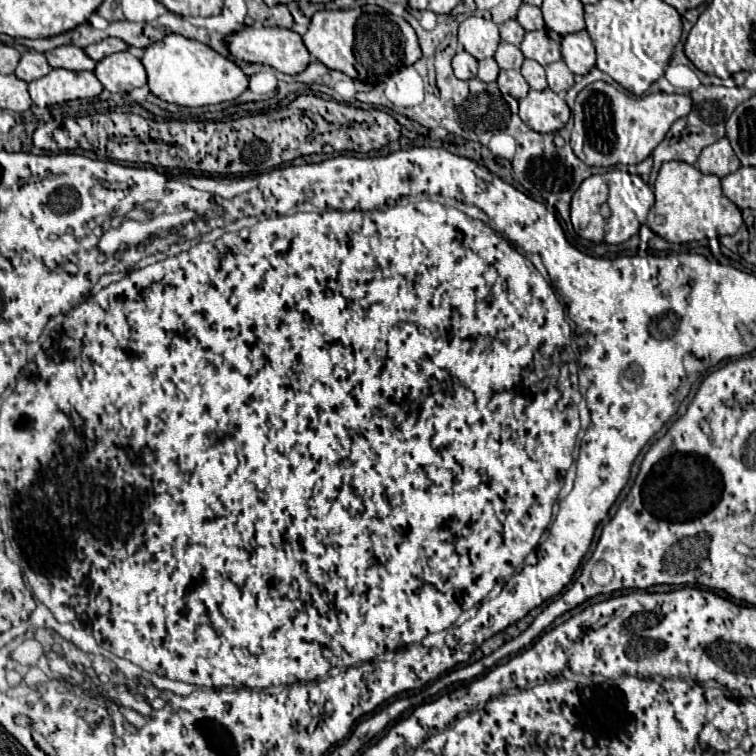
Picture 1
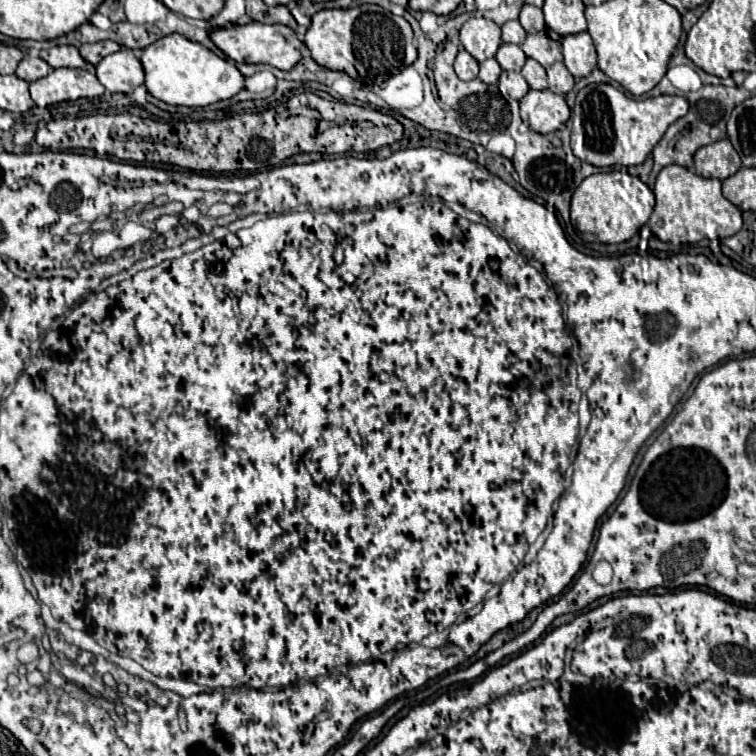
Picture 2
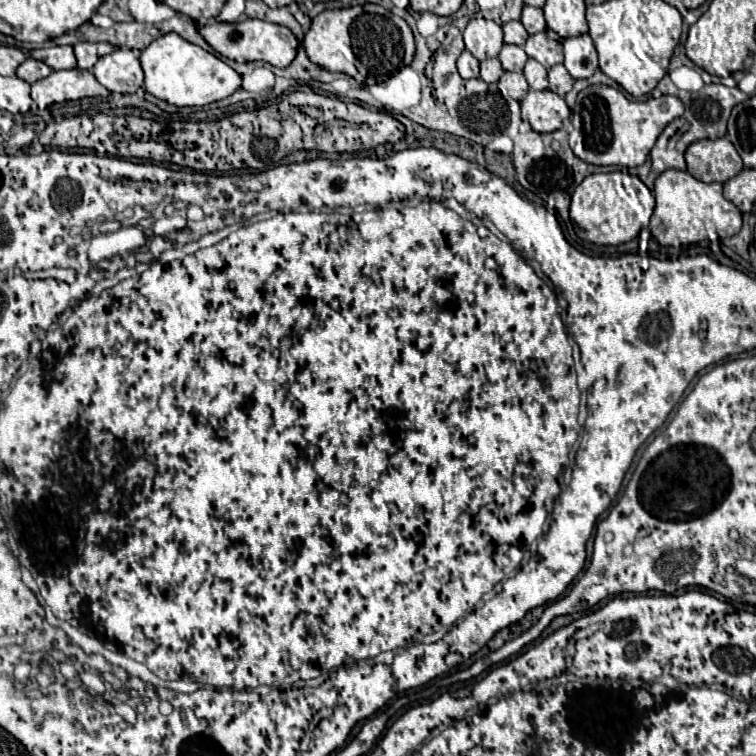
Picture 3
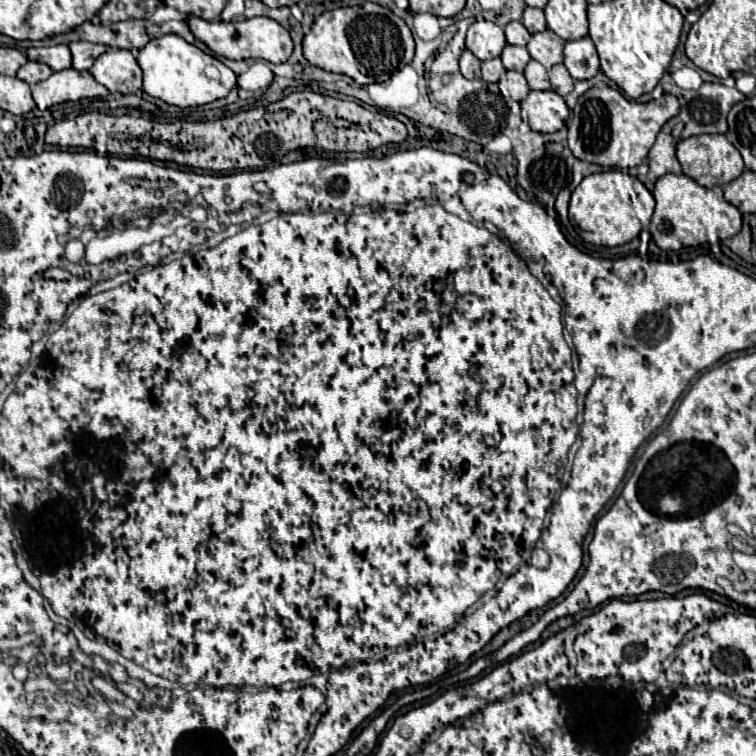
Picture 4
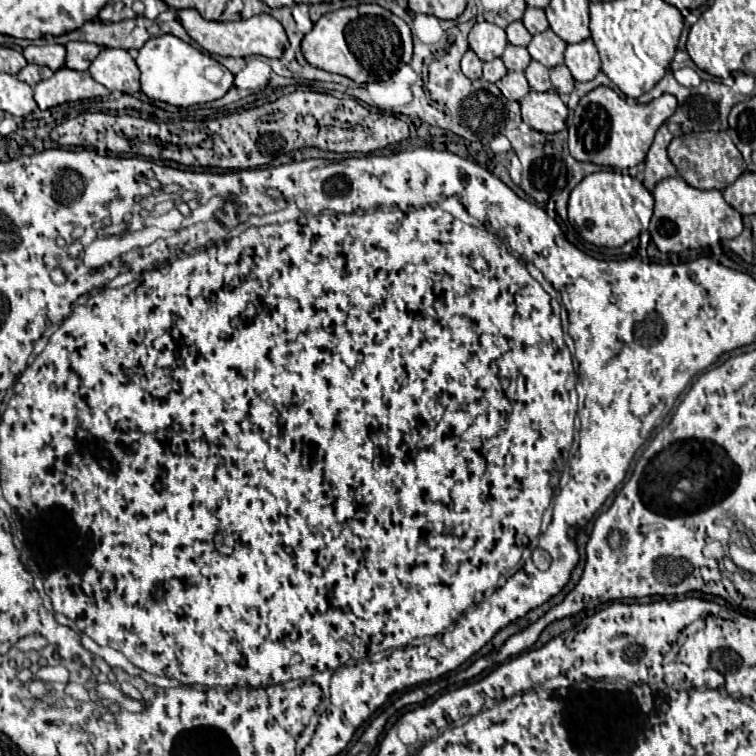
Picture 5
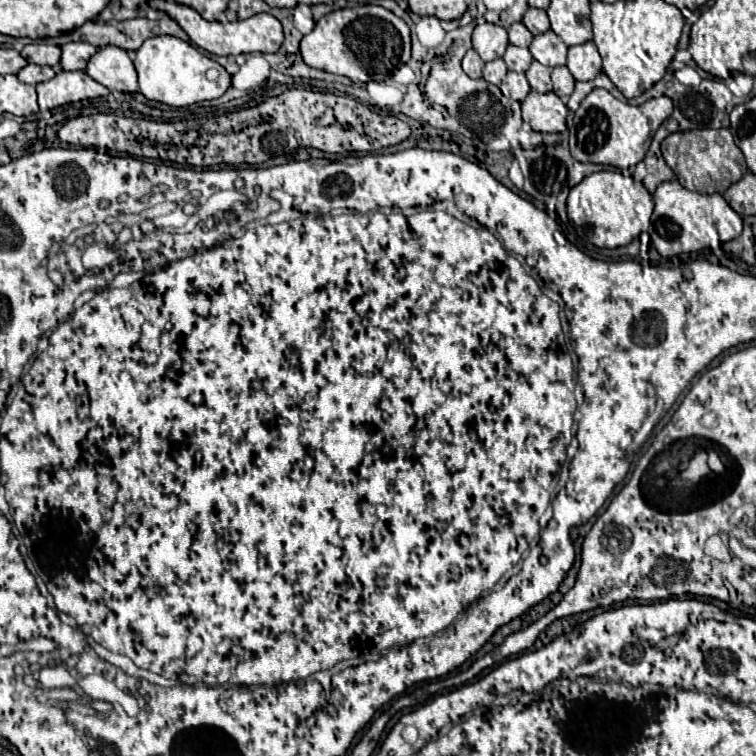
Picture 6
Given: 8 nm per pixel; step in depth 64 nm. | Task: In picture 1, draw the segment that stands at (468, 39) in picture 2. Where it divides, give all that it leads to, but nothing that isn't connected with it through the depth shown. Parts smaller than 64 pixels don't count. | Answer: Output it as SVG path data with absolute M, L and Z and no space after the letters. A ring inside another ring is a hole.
M470 16L460 24L458 42L476 60L492 58L500 44L498 26L492 20L486 20L482 16Z

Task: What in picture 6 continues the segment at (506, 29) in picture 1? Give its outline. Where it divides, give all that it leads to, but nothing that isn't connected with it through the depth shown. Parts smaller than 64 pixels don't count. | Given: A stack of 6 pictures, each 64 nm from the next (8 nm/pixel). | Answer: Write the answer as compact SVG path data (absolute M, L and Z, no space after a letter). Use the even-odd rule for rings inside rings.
M522 22L512 24L512 26L508 28L508 36L510 36L510 44L522 46L522 48L530 46L530 42L532 42L532 38L534 38L534 36L530 34L530 30L528 30Z

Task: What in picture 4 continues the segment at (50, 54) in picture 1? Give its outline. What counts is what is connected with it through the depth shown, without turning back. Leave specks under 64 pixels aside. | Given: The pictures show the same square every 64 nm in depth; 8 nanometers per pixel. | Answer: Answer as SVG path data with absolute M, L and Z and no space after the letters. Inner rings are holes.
M62 44L48 48L28 48L26 58L48 64L52 70L64 70L72 66L72 54L68 52L68 46Z

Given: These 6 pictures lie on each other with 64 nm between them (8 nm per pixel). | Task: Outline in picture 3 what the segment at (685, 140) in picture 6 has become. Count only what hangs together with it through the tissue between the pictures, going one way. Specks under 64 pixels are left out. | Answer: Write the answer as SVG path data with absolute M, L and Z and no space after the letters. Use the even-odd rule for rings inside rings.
M702 138L692 142L686 152L686 170L700 182L720 182L734 178L742 170L742 158L726 138Z

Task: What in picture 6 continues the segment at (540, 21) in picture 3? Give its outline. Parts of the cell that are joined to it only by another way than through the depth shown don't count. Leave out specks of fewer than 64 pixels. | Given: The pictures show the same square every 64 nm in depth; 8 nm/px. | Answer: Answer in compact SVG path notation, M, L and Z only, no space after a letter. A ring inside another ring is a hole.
M528 8L528 12L524 14L524 26L536 36L542 34L546 30L550 30L550 22L548 22L548 14L546 10L538 10L538 8Z

